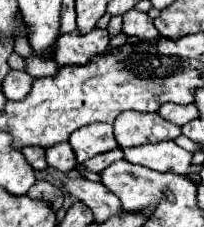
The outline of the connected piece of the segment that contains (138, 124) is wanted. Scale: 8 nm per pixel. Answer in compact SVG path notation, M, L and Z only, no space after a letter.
M123 111L117 115L113 127L115 127L115 139L119 147L159 143L181 135L181 127L163 121L157 113Z

